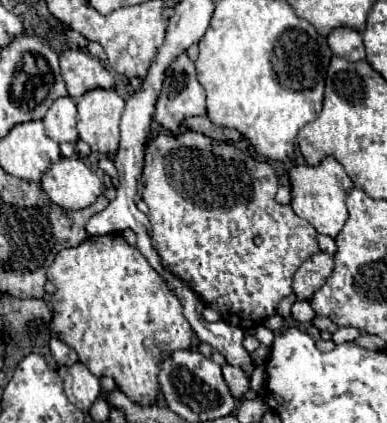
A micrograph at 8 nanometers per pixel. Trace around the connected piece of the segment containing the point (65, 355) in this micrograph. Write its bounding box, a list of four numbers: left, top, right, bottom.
[49,336,79,366]

